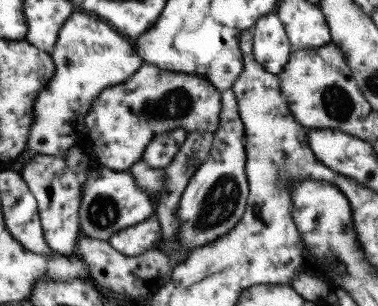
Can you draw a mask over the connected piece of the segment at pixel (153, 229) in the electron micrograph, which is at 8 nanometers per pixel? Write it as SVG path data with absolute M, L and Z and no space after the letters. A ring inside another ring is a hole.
M149 218L112 234L107 242L109 247L125 256L135 256L157 249L162 234L156 218Z

